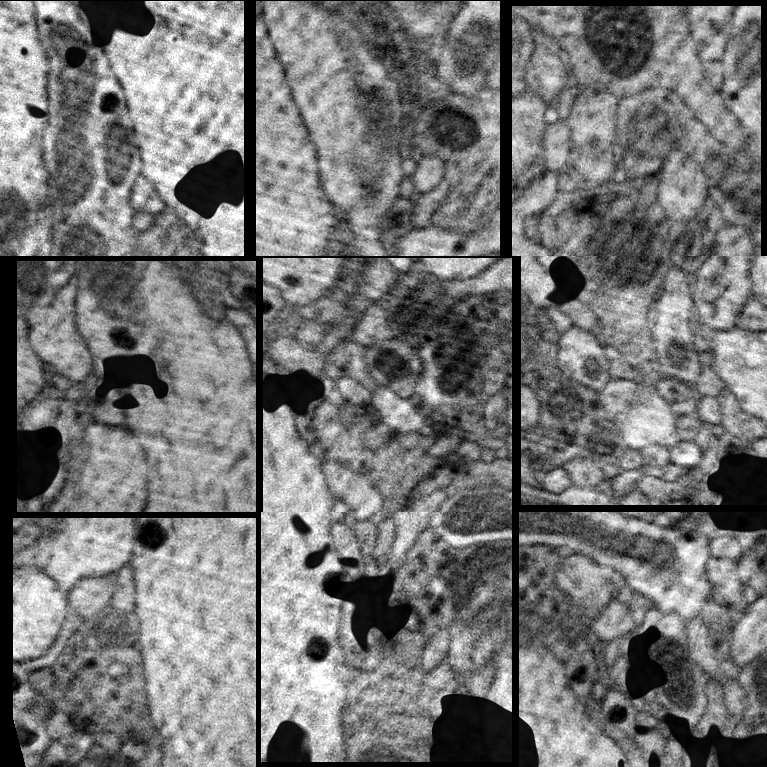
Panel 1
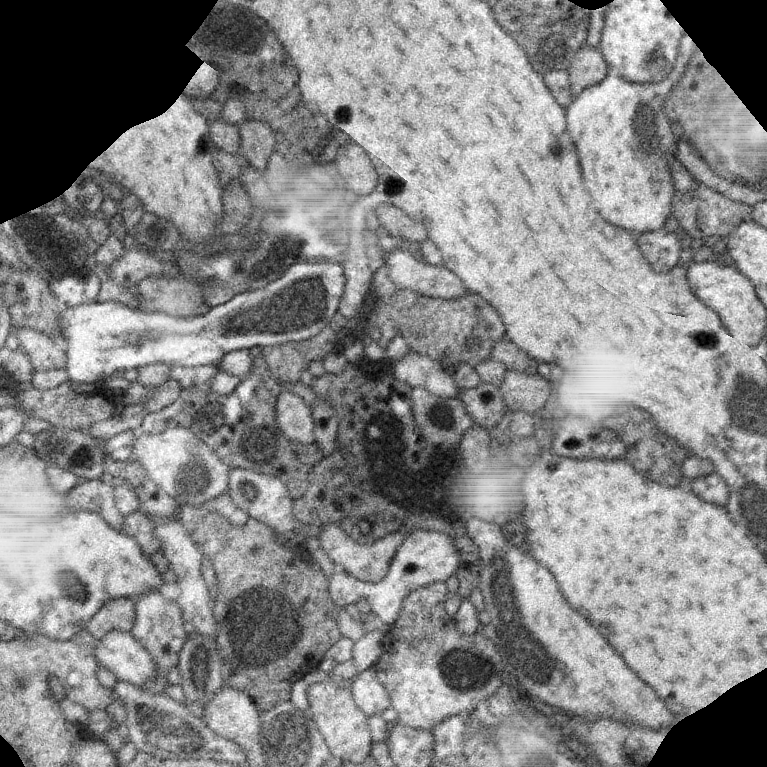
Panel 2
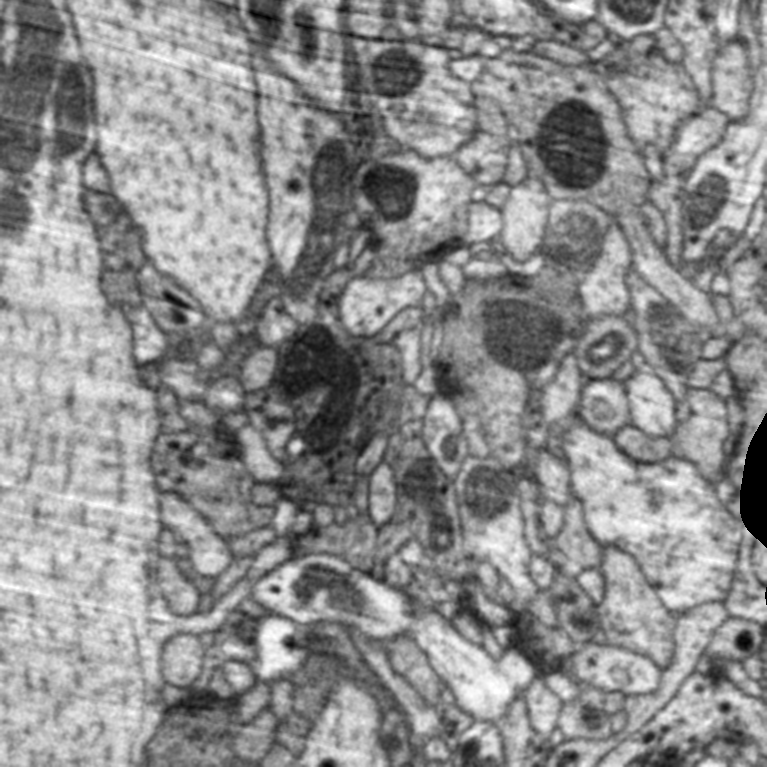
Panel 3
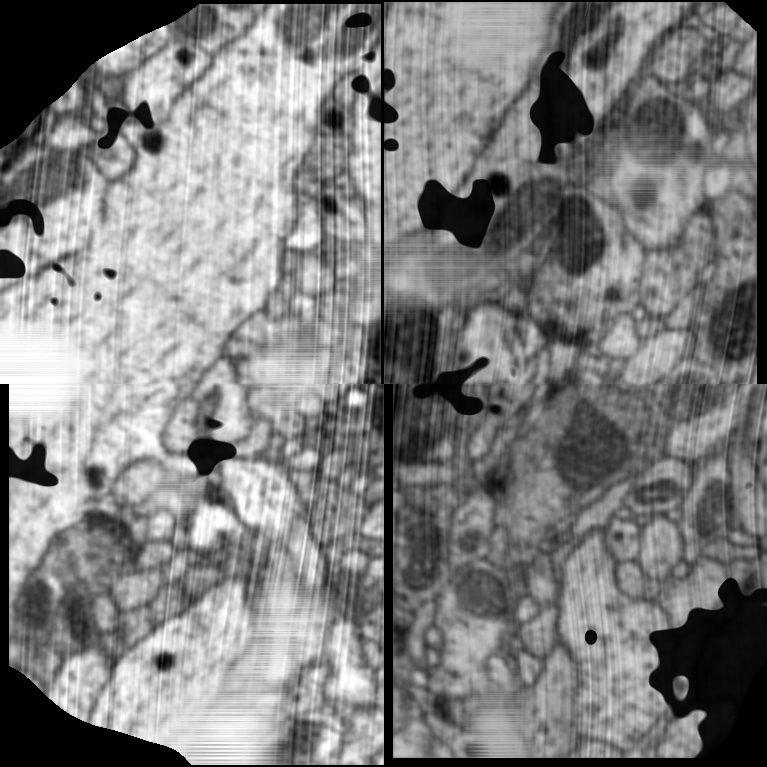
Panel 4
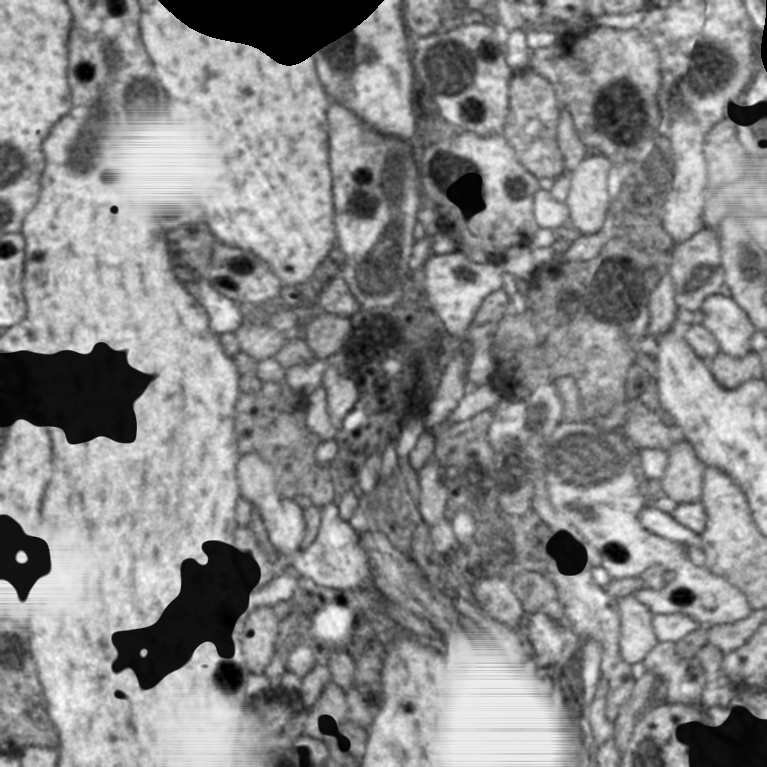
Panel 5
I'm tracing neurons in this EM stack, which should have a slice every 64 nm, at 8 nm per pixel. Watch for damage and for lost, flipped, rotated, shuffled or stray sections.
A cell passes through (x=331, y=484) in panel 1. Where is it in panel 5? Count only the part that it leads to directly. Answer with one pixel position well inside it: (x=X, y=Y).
(x=285, y=525)

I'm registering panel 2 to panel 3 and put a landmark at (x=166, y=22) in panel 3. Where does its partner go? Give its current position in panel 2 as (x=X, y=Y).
(x=745, y=665)

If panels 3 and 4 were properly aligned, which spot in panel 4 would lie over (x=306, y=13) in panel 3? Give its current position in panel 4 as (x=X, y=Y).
(x=624, y=21)

